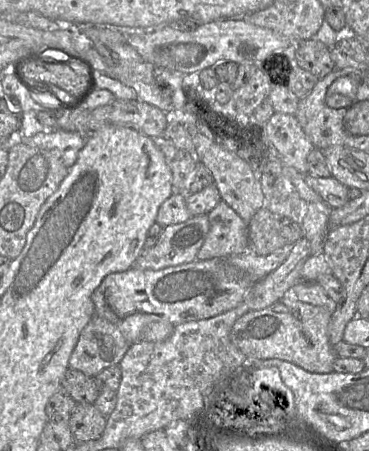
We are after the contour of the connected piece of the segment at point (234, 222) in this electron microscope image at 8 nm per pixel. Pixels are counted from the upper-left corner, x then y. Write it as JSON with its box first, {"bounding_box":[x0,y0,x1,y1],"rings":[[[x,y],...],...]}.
{"bounding_box":[198,201,249,260],"rings":[[[225,201],[207,214],[209,231],[198,251],[198,260],[226,258],[249,251],[248,226]]]}

